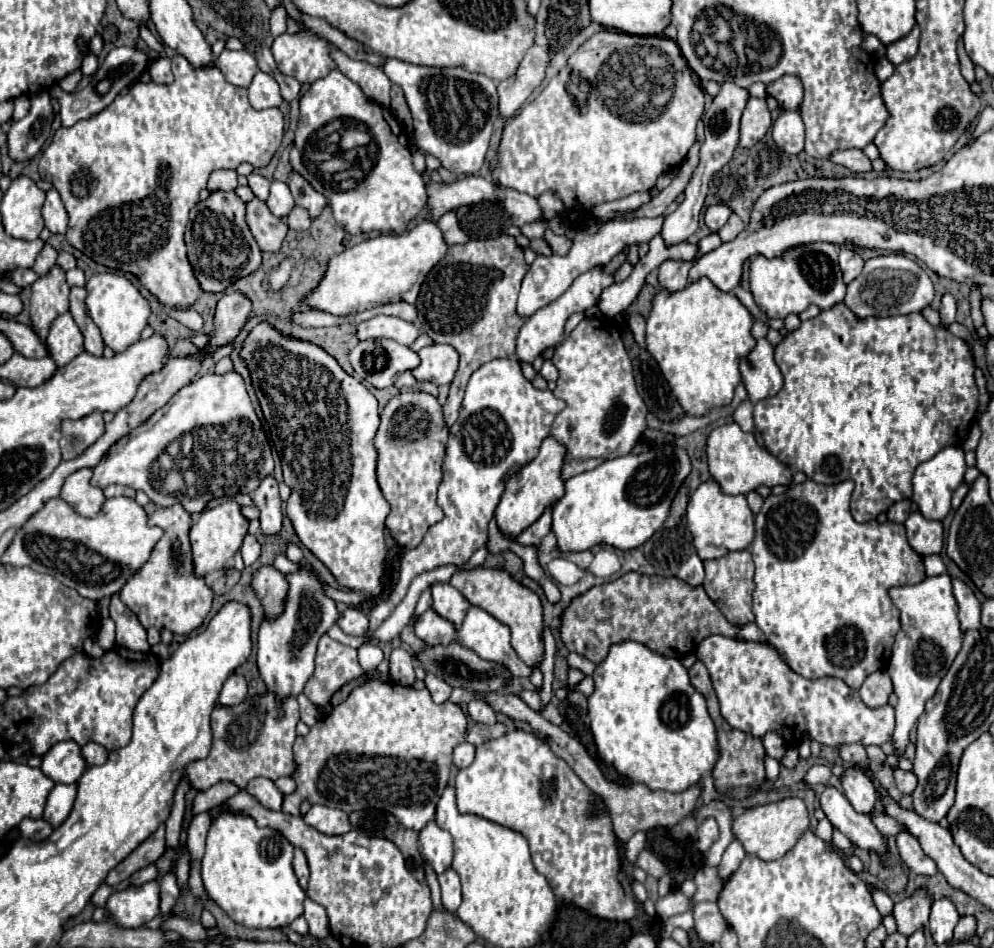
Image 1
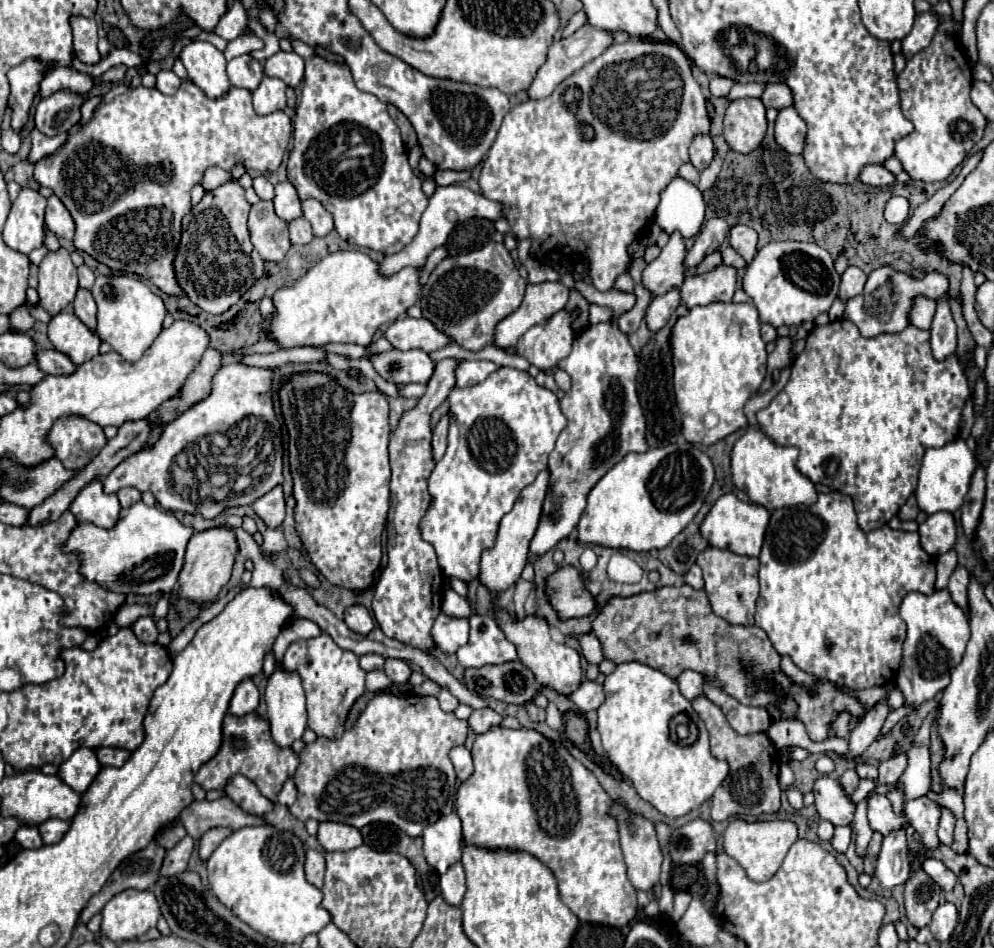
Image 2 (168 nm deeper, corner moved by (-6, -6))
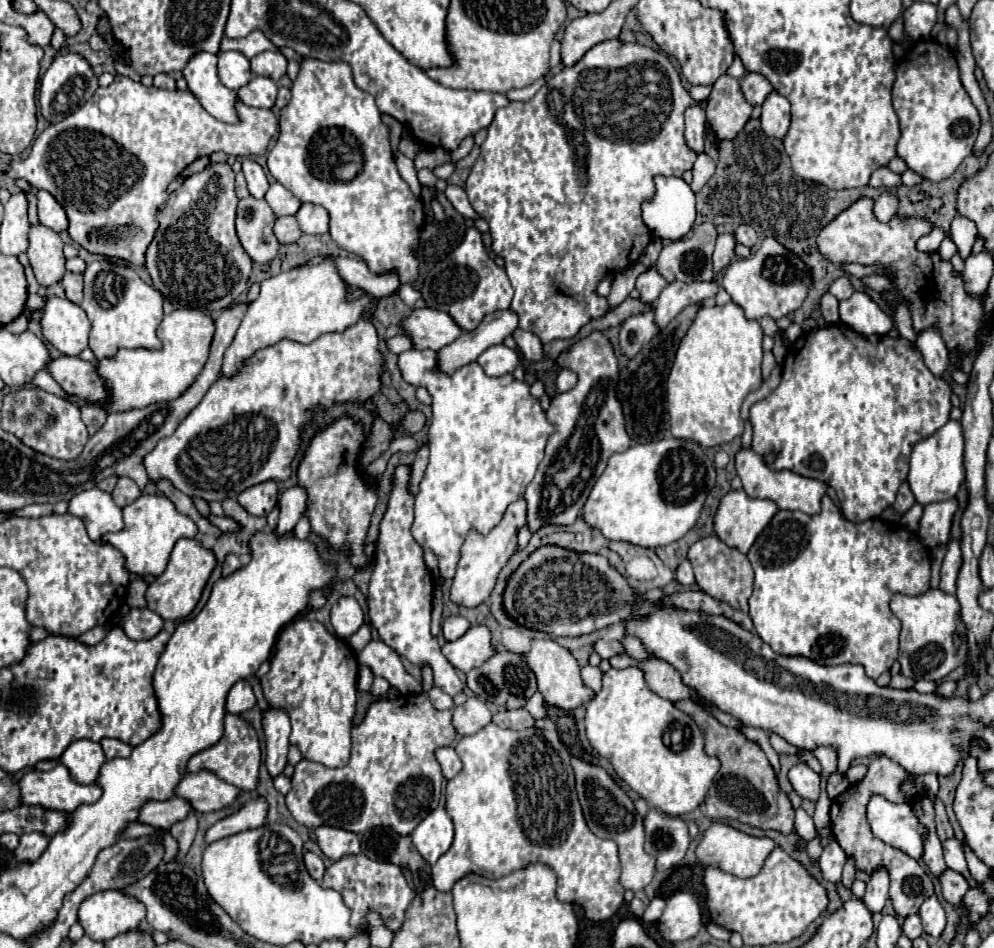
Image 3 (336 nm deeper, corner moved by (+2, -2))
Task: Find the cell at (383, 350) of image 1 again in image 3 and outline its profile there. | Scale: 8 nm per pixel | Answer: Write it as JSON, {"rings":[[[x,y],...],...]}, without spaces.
{"rings":[[[408,350],[408,352],[402,352],[400,354],[400,360],[398,360],[398,366],[402,370],[402,376],[408,384],[412,386],[424,386],[430,396],[432,396],[432,422],[430,422],[430,430],[428,430],[428,444],[430,444],[430,464],[426,468],[426,474],[420,482],[420,492],[416,496],[416,502],[414,502],[414,524],[412,524],[412,536],[414,540],[422,546],[422,548],[430,548],[436,556],[438,556],[438,562],[440,562],[440,576],[444,580],[452,580],[452,574],[456,572],[456,562],[460,558],[460,546],[464,542],[464,536],[468,534],[470,528],[482,532],[482,534],[488,534],[488,530],[492,530],[504,516],[506,508],[516,502],[518,498],[524,496],[524,490],[528,486],[528,482],[534,478],[534,472],[536,472],[536,466],[542,462],[544,458],[544,446],[546,446],[546,440],[550,438],[552,434],[552,424],[546,420],[546,412],[542,410],[540,402],[536,398],[530,396],[530,386],[526,382],[518,382],[512,378],[512,374],[506,374],[506,376],[498,376],[498,378],[490,378],[484,374],[482,366],[478,362],[470,362],[462,368],[458,368],[452,376],[446,374],[446,372],[440,372],[438,370],[438,354],[434,350]]]}

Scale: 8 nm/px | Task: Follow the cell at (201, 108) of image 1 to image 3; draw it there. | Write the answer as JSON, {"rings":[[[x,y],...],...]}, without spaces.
{"rings":[[[116,76],[106,88],[98,88],[88,106],[82,106],[68,118],[50,124],[32,144],[32,152],[22,160],[12,160],[8,168],[10,178],[24,178],[38,190],[48,190],[66,210],[70,226],[68,232],[74,242],[92,254],[108,258],[122,258],[126,262],[144,266],[144,254],[152,234],[156,232],[156,210],[168,200],[168,184],[190,162],[200,156],[210,156],[222,150],[230,156],[264,154],[270,138],[278,130],[278,120],[272,110],[250,108],[238,102],[240,122],[224,124],[210,116],[192,92],[160,90],[156,86],[146,88],[126,76]]]}

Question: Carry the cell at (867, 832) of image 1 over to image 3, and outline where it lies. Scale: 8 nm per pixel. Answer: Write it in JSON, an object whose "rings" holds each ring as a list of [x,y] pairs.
{"rings":[[[796,764],[788,772],[788,780],[792,782],[792,786],[794,786],[798,796],[808,798],[808,800],[818,800],[820,776],[812,768],[808,768],[804,764]]]}

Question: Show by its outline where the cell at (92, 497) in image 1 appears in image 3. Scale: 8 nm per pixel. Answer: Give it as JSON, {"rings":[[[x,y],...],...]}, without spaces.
{"rings":[[[90,488],[76,494],[70,500],[70,514],[84,520],[88,536],[96,544],[104,544],[102,536],[108,532],[120,532],[124,528],[122,508],[118,508],[112,496],[100,488]]]}

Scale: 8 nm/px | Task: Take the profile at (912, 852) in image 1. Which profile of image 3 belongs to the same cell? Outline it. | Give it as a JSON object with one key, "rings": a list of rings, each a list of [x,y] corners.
{"rings":[[[948,870],[948,874],[944,874],[944,878],[940,878],[940,886],[942,886],[944,900],[952,906],[962,906],[964,896],[970,890],[968,882],[954,870]]]}

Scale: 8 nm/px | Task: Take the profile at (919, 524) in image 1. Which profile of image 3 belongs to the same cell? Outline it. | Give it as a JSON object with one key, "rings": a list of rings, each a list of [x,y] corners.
{"rings":[[[956,498],[924,506],[918,538],[926,548],[936,548],[936,544],[946,544],[950,540],[950,526],[956,510],[958,510]]]}

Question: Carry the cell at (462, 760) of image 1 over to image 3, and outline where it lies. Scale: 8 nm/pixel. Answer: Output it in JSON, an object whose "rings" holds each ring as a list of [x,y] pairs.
{"rings":[[[450,746],[438,748],[438,750],[436,750],[436,760],[440,762],[440,766],[442,766],[442,776],[444,776],[446,780],[454,778],[454,776],[462,770],[462,762],[460,762],[458,754],[454,752],[454,748],[450,748]]]}

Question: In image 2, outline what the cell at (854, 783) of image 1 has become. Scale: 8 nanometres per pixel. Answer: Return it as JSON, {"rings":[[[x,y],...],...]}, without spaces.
{"rings":[[[872,794],[868,796],[868,822],[872,830],[878,830],[880,834],[888,834],[888,830],[898,830],[898,828],[906,828],[908,820],[906,816],[898,816],[892,810],[890,800],[884,794]]]}

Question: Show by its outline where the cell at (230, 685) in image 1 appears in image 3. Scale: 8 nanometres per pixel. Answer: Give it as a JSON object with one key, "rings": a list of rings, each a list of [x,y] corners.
{"rings":[[[240,680],[232,686],[232,690],[228,692],[228,700],[226,700],[226,710],[230,714],[242,714],[246,710],[250,710],[256,704],[256,696],[252,692],[252,686],[248,680]]]}

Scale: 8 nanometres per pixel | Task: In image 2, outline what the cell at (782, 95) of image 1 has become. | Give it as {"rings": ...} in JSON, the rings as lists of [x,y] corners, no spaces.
{"rings":[[[780,82],[780,84],[768,84],[764,88],[762,102],[764,102],[766,108],[782,110],[782,108],[790,108],[794,104],[794,96],[792,96],[792,90],[788,88],[788,84],[784,84],[784,82]]]}

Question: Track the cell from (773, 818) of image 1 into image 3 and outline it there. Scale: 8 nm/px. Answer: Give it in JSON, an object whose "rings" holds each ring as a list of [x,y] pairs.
{"rings":[[[714,822],[704,834],[702,834],[702,840],[700,844],[696,846],[696,858],[698,862],[706,868],[706,866],[712,866],[712,868],[718,868],[722,872],[728,872],[728,874],[734,874],[738,878],[750,878],[752,874],[758,874],[760,872],[760,866],[764,864],[764,858],[776,848],[776,844],[770,840],[770,838],[754,838],[754,836],[748,836],[732,826],[726,826],[726,824],[720,824],[720,822]]]}

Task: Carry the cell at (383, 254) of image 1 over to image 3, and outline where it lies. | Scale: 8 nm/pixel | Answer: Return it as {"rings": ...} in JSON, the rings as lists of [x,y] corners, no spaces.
{"rings":[[[332,262],[292,268],[288,272],[262,280],[258,300],[248,306],[246,316],[224,354],[222,374],[226,378],[238,374],[244,360],[252,358],[262,348],[274,346],[282,338],[310,344],[322,334],[346,330],[348,326],[352,326],[352,322],[356,322],[356,318],[360,318],[364,306],[368,306],[370,302],[366,296],[360,298],[360,302],[348,302],[346,292],[346,282],[336,274]]]}

